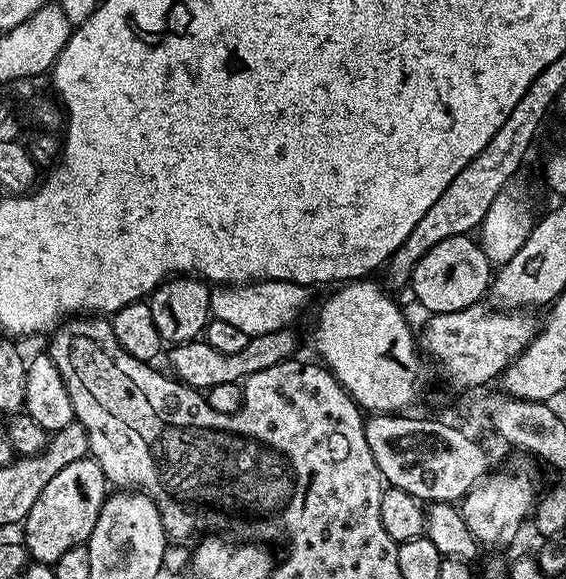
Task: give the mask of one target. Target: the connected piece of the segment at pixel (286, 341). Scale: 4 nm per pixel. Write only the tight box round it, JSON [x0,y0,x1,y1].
[168,328,296,392]

